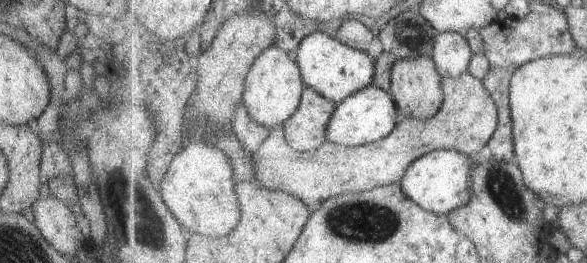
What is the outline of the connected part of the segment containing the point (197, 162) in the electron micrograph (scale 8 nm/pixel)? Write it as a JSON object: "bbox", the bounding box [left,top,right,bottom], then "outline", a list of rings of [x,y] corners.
{"bbox":[160,142,242,237],"outline":[[[205,142],[185,144],[165,173],[160,191],[162,198],[191,234],[223,237],[229,235],[242,219],[233,165],[227,155],[221,148]]]}

